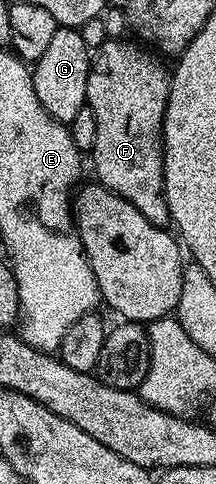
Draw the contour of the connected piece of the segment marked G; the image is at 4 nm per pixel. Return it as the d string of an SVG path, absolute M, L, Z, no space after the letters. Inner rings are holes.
M59 27L50 40L49 47L34 62L31 78L37 91L37 99L53 119L70 123L77 117L77 111L85 108L87 103L87 84L91 70L92 54L87 53L87 41L79 29Z

